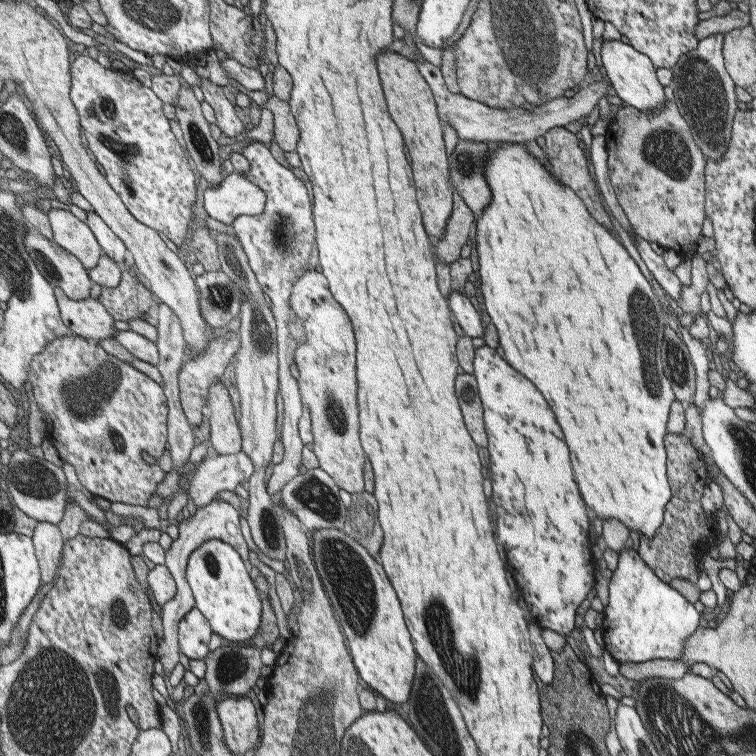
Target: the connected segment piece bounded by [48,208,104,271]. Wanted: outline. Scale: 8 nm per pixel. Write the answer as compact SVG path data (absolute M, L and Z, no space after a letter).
M51 208L48 215L52 222L54 239L79 258L89 271L95 268L104 252L93 229L67 210Z

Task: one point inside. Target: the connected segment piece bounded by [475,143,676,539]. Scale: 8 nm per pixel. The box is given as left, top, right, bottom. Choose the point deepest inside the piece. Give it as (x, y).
(573, 312)

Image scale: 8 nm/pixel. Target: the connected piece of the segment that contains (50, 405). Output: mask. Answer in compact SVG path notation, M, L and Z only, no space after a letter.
M74 333L71 336L62 336L54 340L41 354L37 354L32 362L30 370L29 383L33 384L33 392L37 399L41 410L46 414L46 421L48 422L48 438L51 439L53 446L59 451L59 456L63 462L71 465L76 470L78 480L82 483L91 494L100 496L111 503L127 503L135 506L149 506L151 496L155 494L161 483L165 481L165 472L161 466L157 466L155 460L163 456L168 451L169 445L169 431L168 431L168 416L170 408L168 405L168 398L165 394L164 388L156 380L153 380L148 374L137 370L136 367L130 363L124 362L121 359L109 354L99 342L89 340L83 336Z

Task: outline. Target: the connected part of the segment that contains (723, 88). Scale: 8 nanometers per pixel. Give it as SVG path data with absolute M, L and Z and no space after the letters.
M714 33L703 41L697 42L697 47L679 58L672 66L671 88L674 104L681 114L681 118L689 125L695 144L701 152L717 161L727 150L730 143L730 130L733 116L737 110L736 99L733 93L733 81L724 69L724 60L721 54L723 35Z

